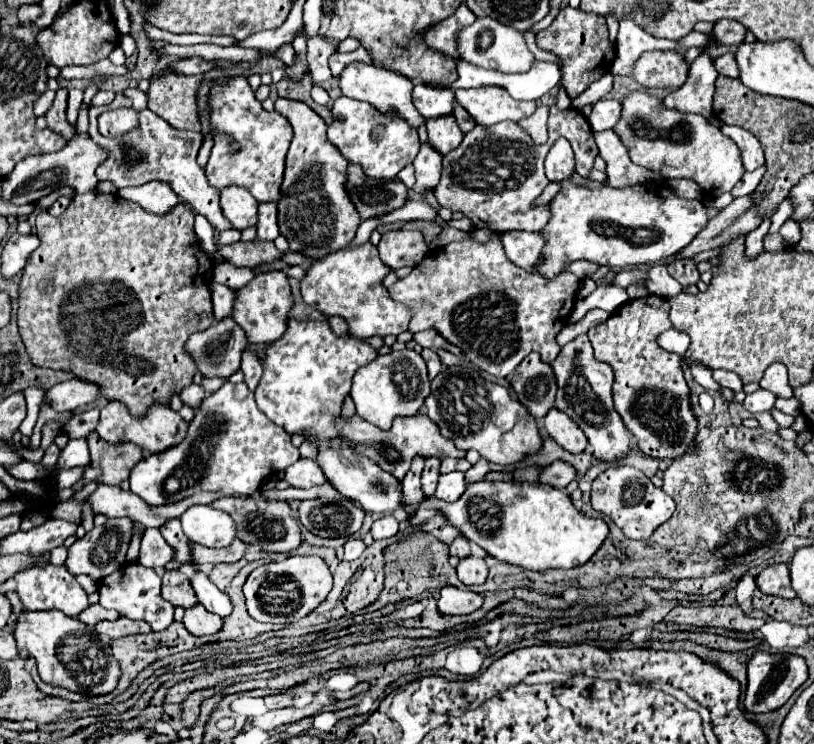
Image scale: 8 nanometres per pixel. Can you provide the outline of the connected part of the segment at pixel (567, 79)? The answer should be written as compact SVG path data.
M560 8L554 22L536 34L538 48L552 52L562 62L562 82L560 86L566 90L570 98L576 98L582 94L590 82L594 82L600 76L600 68L608 70L616 56L616 46L608 40L608 26L604 16L582 12L580 8Z

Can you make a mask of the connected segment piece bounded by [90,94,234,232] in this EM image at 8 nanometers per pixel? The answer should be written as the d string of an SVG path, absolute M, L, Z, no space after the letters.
M116 94L116 98L108 104L108 106L92 106L90 108L90 136L94 142L98 142L100 146L110 150L110 156L104 164L98 166L98 180L110 180L114 186L118 188L126 188L126 186L140 186L146 184L150 180L160 180L160 182L168 182L170 188L176 192L176 196L186 202L196 214L202 214L208 218L208 222L212 224L214 230L222 232L222 230L230 230L234 228L226 216L222 214L220 208L220 190L212 188L206 180L204 168L196 162L196 154L198 148L204 140L202 132L182 132L172 128L170 124L166 124L166 120L162 120L160 116L156 116L150 110L144 110L140 116L140 128L120 136L120 138L106 138L98 132L98 116L102 112L106 112L108 108L120 108L120 106L130 106L130 98L126 98L124 94Z

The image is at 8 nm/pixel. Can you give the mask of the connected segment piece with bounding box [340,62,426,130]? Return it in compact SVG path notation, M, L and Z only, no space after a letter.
M362 62L350 64L342 72L342 78L340 78L340 90L344 96L354 98L354 100L364 100L382 114L396 114L402 120L406 120L414 130L418 130L420 126L426 124L426 118L412 104L412 88L414 88L414 84L406 76L380 68L380 66L374 66L374 64L362 64Z

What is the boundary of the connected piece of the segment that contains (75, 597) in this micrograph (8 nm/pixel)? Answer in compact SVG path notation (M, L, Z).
M52 566L46 568L30 568L24 572L18 572L14 576L16 580L16 592L20 596L20 602L24 604L24 610L36 612L36 610L60 610L70 618L76 618L82 610L90 606L86 592L76 582L76 578L64 568L64 566Z

